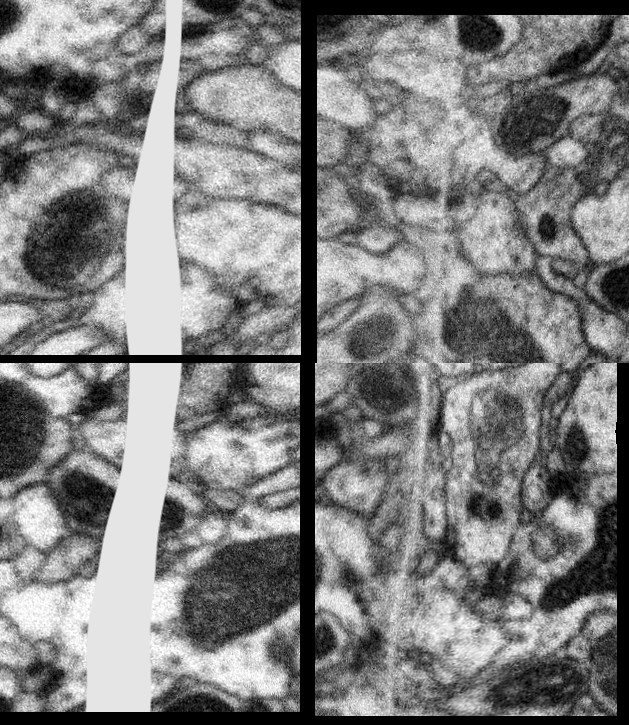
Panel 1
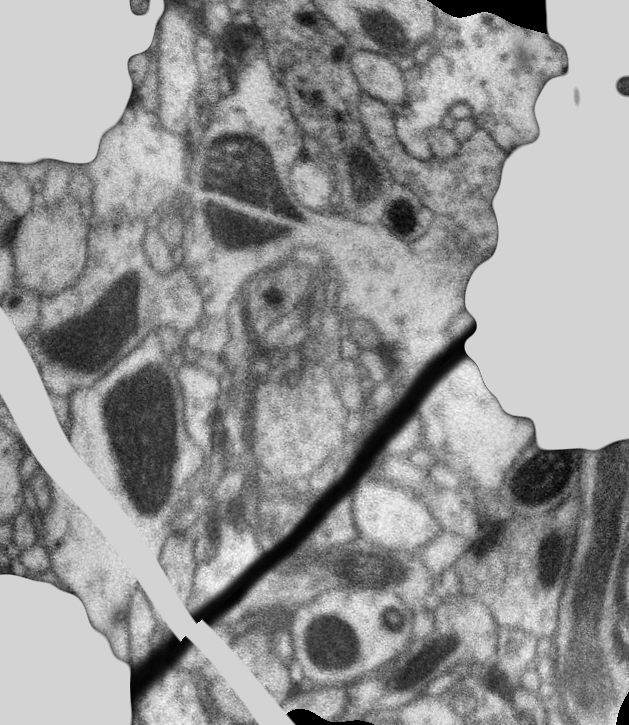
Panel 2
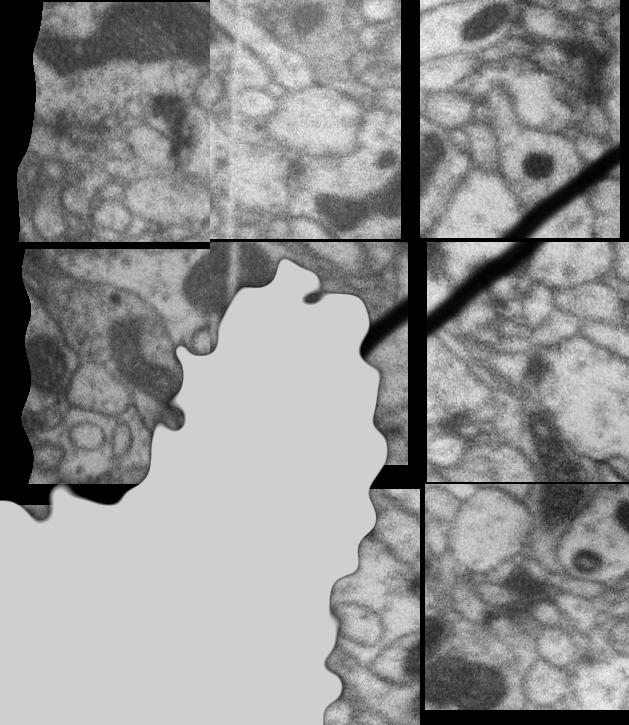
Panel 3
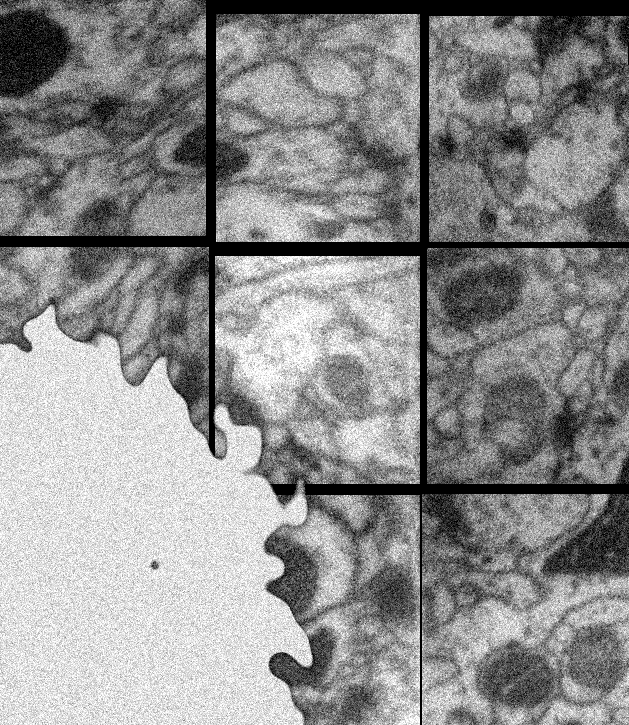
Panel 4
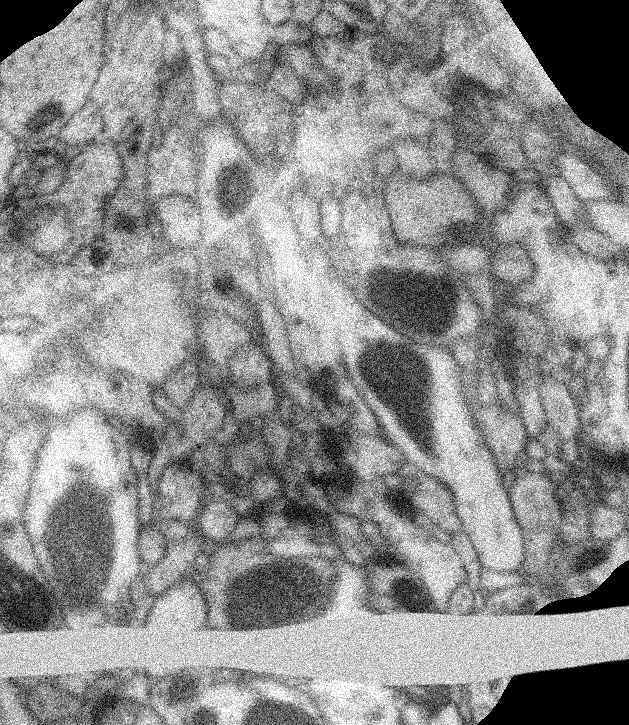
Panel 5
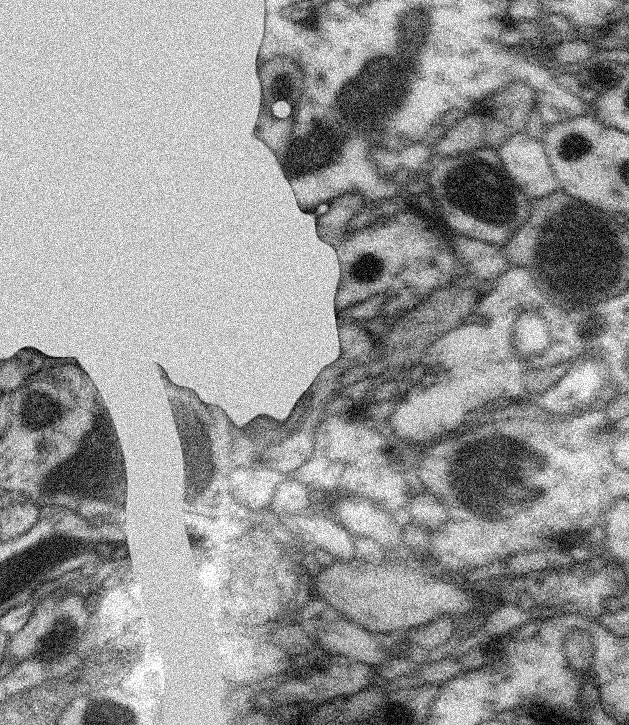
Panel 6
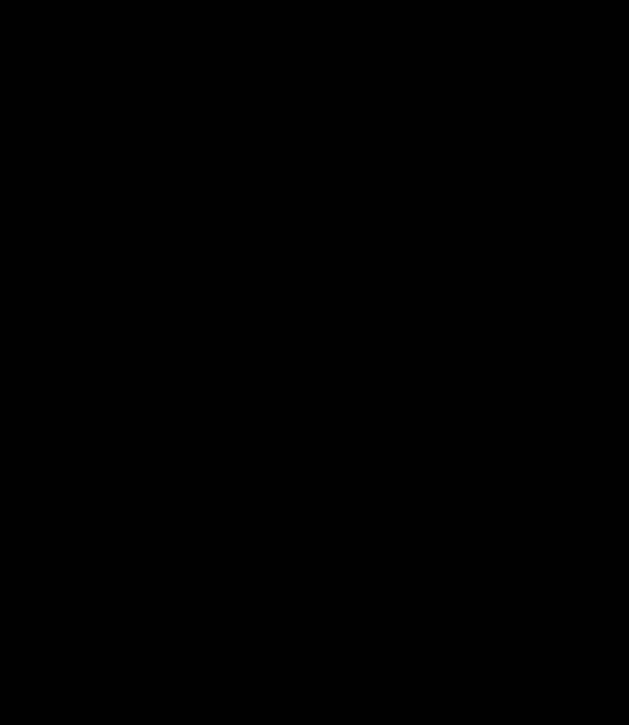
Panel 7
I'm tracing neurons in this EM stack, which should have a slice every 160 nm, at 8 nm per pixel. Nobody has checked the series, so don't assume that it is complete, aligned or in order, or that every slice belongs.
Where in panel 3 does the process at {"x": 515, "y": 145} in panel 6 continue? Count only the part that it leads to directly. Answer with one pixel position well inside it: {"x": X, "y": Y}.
{"x": 492, "y": 527}

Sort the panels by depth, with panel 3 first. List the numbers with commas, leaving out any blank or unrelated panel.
3, 2, 5, 4, 1, 6

